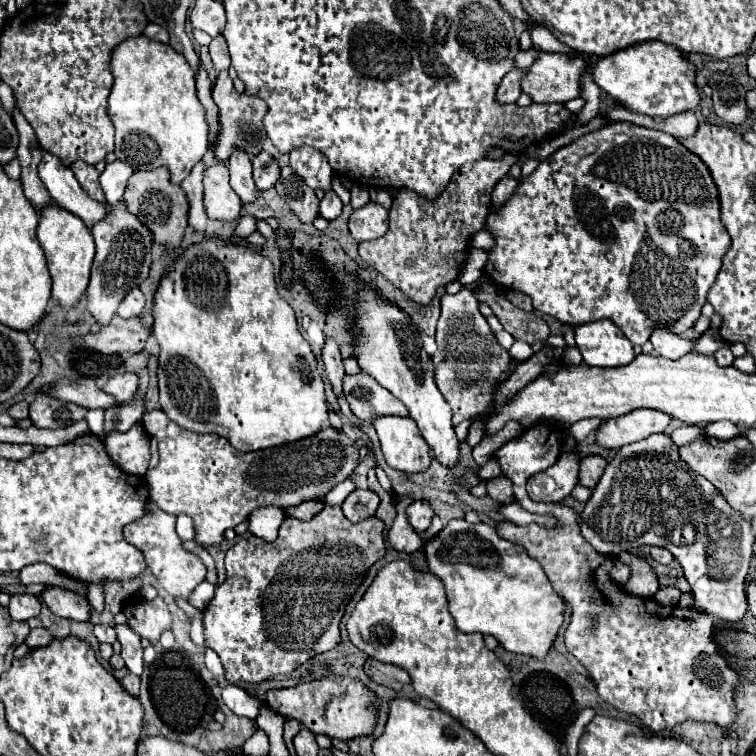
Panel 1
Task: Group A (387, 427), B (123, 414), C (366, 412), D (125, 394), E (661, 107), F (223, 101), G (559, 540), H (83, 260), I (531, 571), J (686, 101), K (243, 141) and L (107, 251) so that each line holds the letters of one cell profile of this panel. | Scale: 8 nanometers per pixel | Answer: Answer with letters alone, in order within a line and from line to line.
A
B
C
D
E J
F K
G
H
I
L

